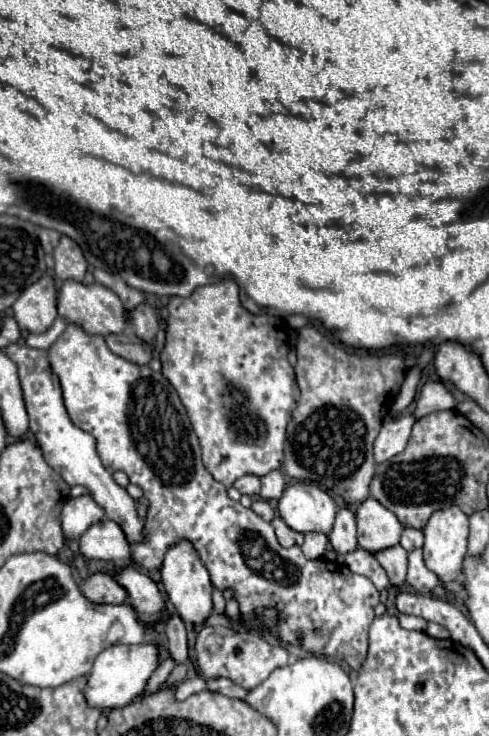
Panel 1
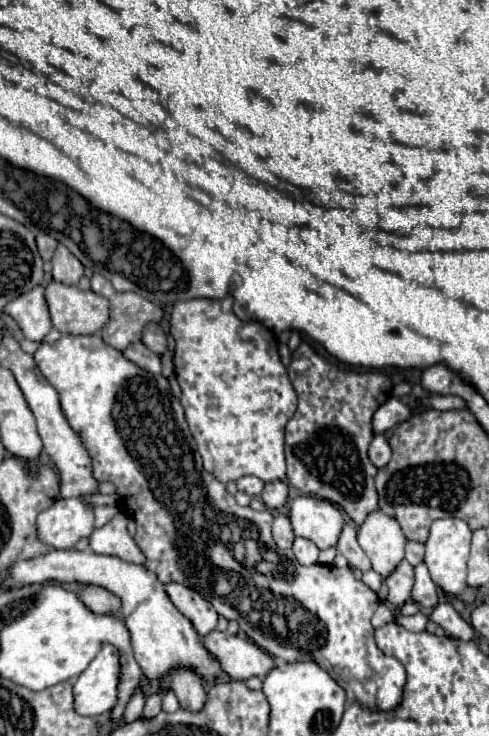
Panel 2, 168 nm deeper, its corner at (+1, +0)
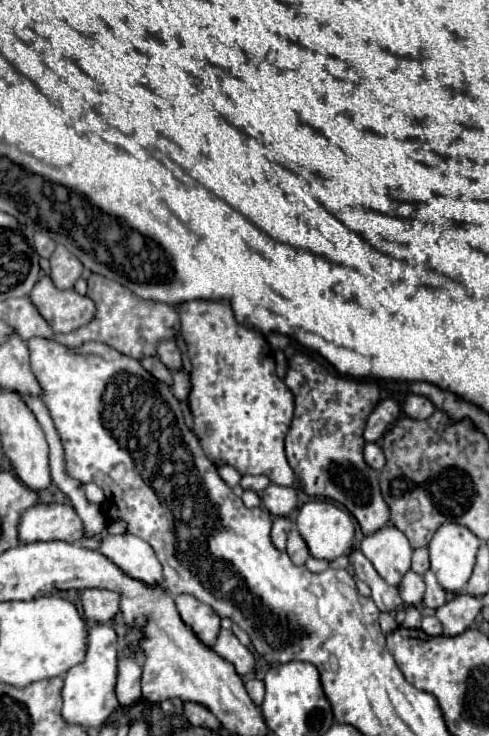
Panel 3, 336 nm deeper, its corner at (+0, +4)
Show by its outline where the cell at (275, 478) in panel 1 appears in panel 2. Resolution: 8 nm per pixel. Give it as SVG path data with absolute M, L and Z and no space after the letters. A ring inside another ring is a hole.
M273 481L273 483L267 483L263 493L261 493L261 501L269 507L269 509L281 509L285 507L289 499L289 487L285 481Z

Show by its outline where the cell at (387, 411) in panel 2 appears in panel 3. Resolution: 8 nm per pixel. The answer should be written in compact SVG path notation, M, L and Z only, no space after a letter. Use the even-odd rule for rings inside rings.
M384 399L382 403L378 403L366 423L366 441L378 441L384 435L384 431L398 419L398 413L400 407L394 399Z

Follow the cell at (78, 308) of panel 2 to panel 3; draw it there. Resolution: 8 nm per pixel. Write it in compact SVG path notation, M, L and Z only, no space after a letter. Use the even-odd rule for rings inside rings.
M42 277L30 297L56 333L72 333L88 325L96 315L96 305L88 295L80 295L74 289L62 291L54 287L50 277Z

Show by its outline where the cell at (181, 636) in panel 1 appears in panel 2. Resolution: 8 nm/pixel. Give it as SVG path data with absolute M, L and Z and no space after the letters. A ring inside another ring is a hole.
M189 669L171 671L171 691L177 695L181 707L193 713L201 711L207 699L205 683Z

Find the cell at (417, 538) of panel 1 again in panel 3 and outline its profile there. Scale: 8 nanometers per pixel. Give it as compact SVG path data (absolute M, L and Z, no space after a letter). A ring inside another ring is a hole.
M426 547L414 549L414 555L412 555L412 571L416 571L418 575L422 575L422 571L426 571L428 567L430 567L428 549L426 549Z

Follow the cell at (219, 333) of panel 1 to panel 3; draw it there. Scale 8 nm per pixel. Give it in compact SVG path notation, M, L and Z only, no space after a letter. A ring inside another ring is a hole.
M220 299L220 301L186 301L186 303L178 305L178 313L180 313L180 325L182 325L180 327L180 333L184 337L184 343L186 343L186 349L188 349L188 357L190 357L190 363L192 363L192 371L190 371L190 385L192 387L190 387L190 395L188 395L188 405L190 405L190 411L194 415L192 431L200 439L200 445L202 445L206 457L214 465L232 465L234 469L240 471L240 475L266 475L276 485L294 485L294 471L290 471L290 465L288 465L286 453L284 453L284 437L286 437L286 431L290 427L292 413L294 413L294 395L286 387L286 383L276 375L274 351L268 345L268 341L262 337L260 331L240 325L234 319L230 301L226 301L226 299Z

